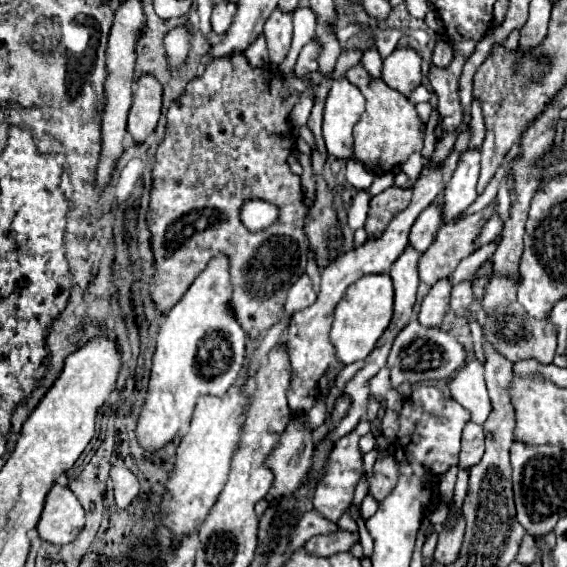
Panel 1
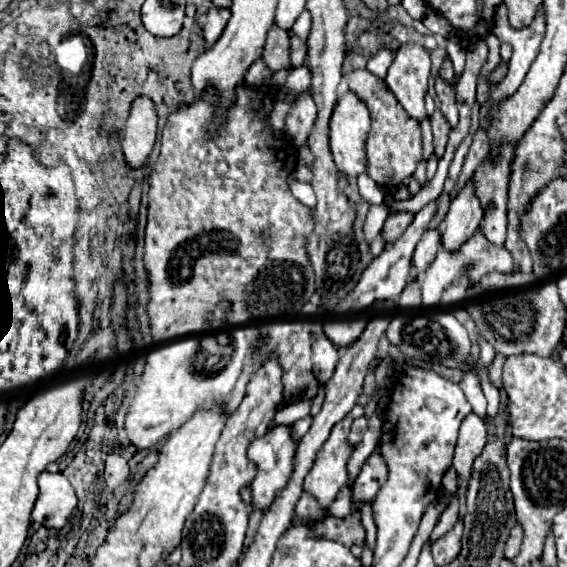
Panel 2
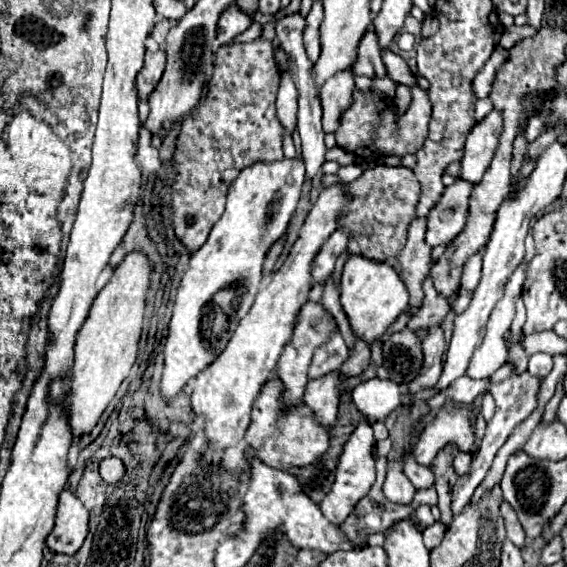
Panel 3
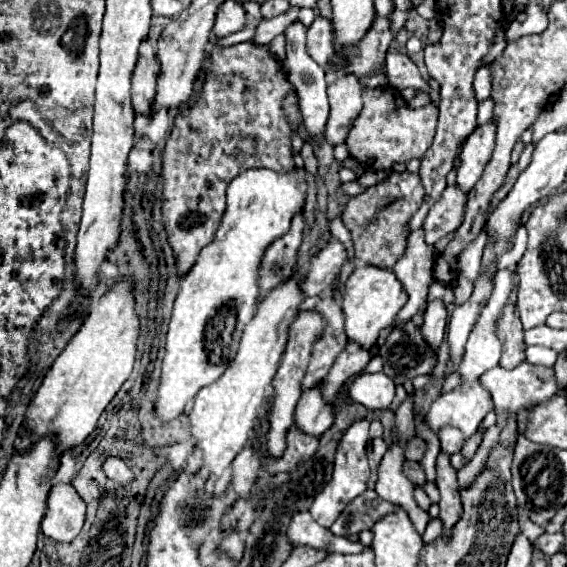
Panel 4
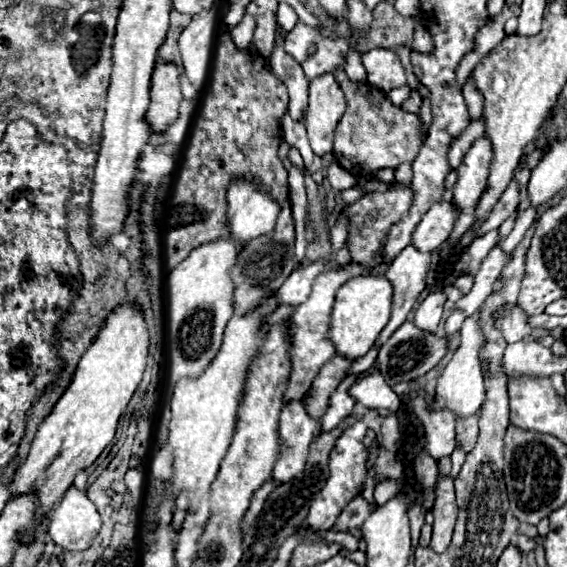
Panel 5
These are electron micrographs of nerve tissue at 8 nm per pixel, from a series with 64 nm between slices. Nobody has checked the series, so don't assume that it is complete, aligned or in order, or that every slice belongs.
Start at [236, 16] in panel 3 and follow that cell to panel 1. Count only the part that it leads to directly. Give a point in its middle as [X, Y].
[222, 15]

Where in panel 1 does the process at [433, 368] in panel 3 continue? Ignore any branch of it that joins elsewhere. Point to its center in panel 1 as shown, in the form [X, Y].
[433, 308]

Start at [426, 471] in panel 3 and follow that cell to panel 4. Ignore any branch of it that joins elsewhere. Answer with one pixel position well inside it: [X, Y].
[414, 472]

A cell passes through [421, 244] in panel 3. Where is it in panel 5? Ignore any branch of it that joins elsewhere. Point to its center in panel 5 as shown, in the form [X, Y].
[407, 274]

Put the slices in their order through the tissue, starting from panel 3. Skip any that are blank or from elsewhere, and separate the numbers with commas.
3, 4, 5, 1, 2

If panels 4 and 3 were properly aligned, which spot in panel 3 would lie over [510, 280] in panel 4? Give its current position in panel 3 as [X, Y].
[515, 286]

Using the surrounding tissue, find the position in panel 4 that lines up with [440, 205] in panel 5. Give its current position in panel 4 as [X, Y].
[440, 198]

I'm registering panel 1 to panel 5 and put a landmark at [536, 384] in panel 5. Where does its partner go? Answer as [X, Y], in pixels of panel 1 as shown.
[546, 401]

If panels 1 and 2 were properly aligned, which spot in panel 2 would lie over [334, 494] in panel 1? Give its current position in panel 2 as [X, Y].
[328, 482]

